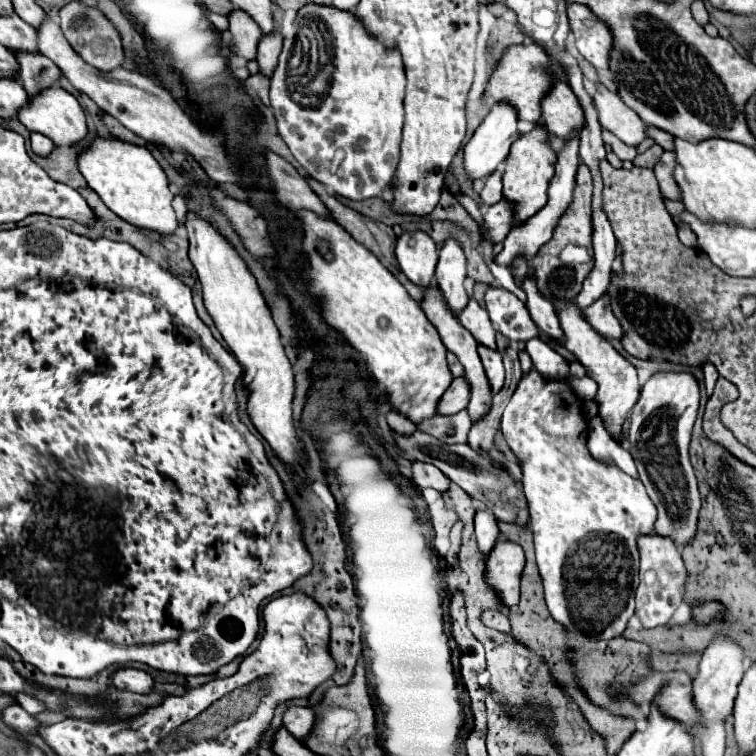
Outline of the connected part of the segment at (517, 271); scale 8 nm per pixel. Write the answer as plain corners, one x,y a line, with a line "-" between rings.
515,259
511,263
511,273
513,273
513,279
517,285
521,285
521,281
529,275
529,265
525,259

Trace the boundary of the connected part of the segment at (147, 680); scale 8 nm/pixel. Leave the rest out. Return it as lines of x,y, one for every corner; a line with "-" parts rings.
133,667
117,669
111,679
117,689
125,689
133,693
149,693
153,689
153,679
149,677
149,673

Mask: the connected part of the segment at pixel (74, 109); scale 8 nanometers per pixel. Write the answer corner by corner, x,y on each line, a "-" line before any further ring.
51,85
51,87
43,89
43,93
39,93
37,97
29,97
27,105
19,109
17,119
29,131
37,131
37,133
49,137
57,147
71,147
71,145
79,143
87,135
85,113
83,113
79,101
71,93
61,89
59,85

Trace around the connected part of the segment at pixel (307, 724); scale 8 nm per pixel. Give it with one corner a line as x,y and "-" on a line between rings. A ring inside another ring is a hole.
289,707
283,713
285,729
297,739
303,739
309,735
313,721
315,721
315,711
309,707

